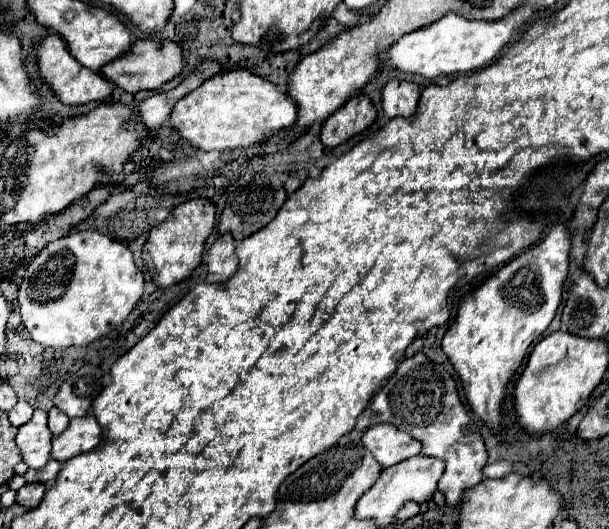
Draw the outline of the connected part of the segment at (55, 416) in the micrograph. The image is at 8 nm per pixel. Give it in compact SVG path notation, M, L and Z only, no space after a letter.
M53 407L49 411L49 429L51 429L51 433L59 435L67 429L67 425L69 425L69 417L63 411L59 411L57 407Z

